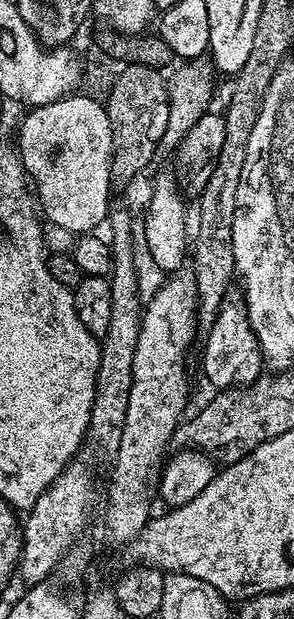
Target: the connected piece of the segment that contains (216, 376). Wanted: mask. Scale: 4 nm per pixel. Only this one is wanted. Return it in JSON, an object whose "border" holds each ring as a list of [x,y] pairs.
{"border":[[[231,288],[227,291],[221,308],[206,334],[207,343],[203,346],[203,374],[207,377],[208,384],[215,386],[211,388],[214,388],[216,391],[246,388],[252,386],[264,373],[265,359],[259,351],[259,341],[247,319],[247,305],[243,302],[243,295],[238,289]]]}

